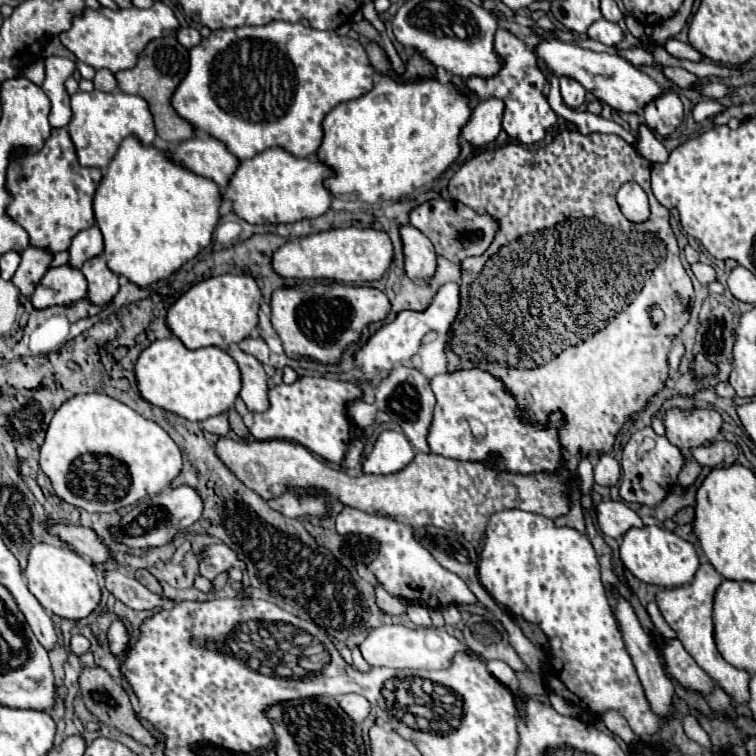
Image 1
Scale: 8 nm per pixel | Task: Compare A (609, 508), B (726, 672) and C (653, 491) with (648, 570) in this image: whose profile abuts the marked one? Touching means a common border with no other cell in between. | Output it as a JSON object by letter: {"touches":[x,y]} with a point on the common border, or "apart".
{"A":{"touches":[629,528]},"B":{"touches":[688,582]},"C":"apart"}

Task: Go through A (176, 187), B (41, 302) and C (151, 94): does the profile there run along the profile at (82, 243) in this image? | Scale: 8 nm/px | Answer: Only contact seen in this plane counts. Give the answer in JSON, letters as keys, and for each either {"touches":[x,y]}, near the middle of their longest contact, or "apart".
{"A":{"touches":[102,237]},"B":{"touches":[73,266]},"C":"apart"}

